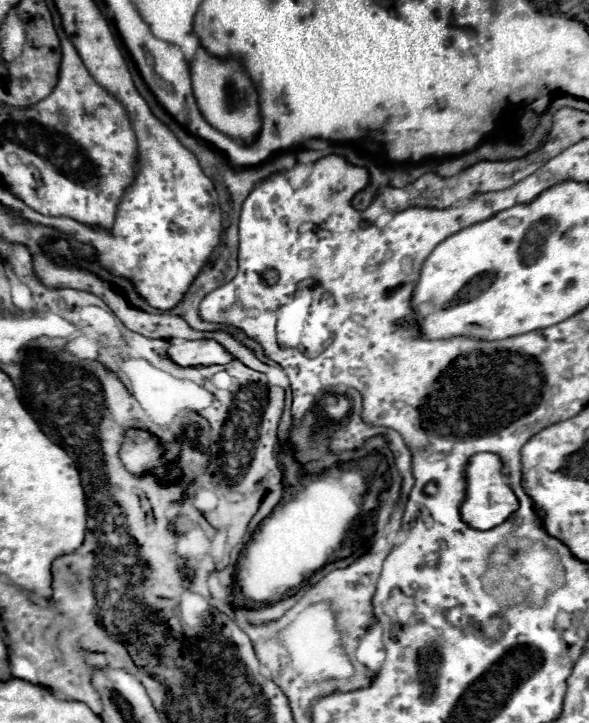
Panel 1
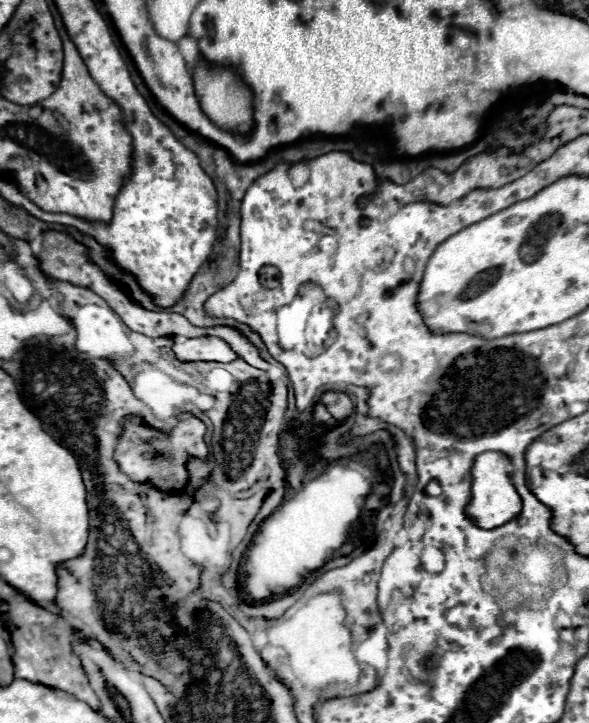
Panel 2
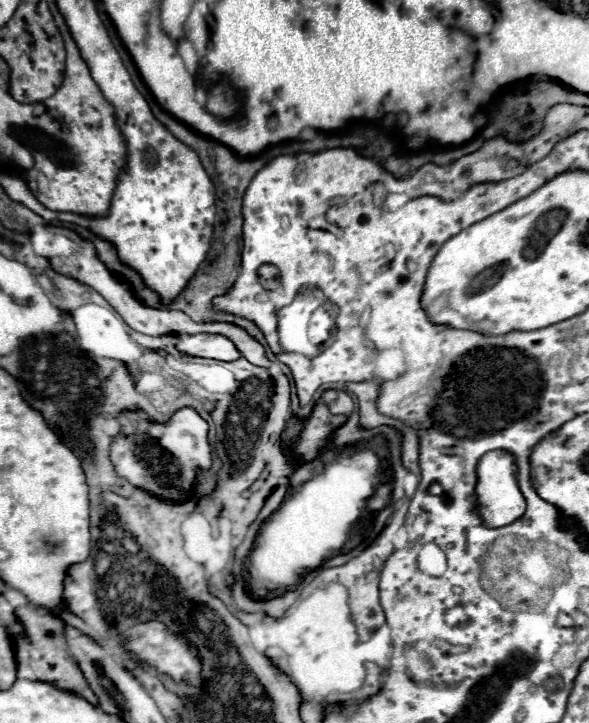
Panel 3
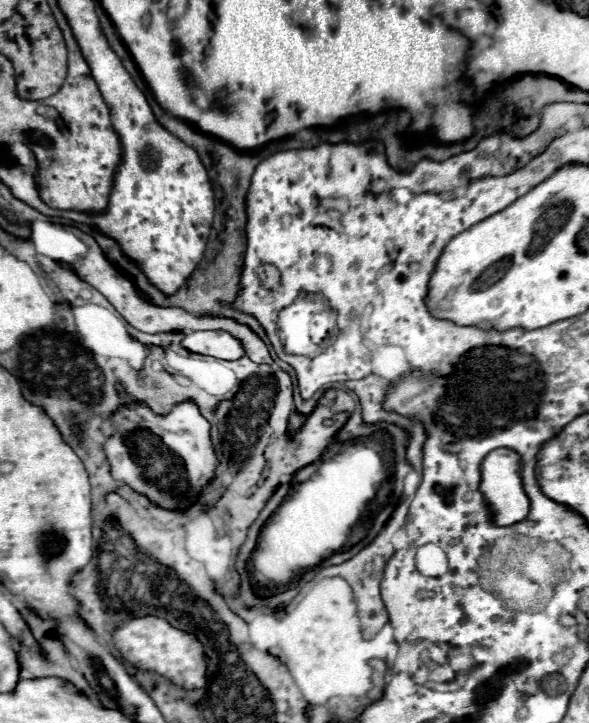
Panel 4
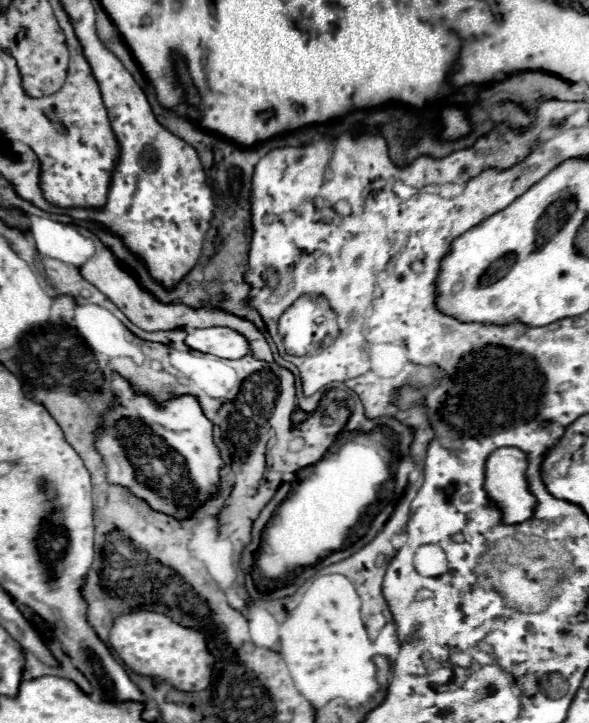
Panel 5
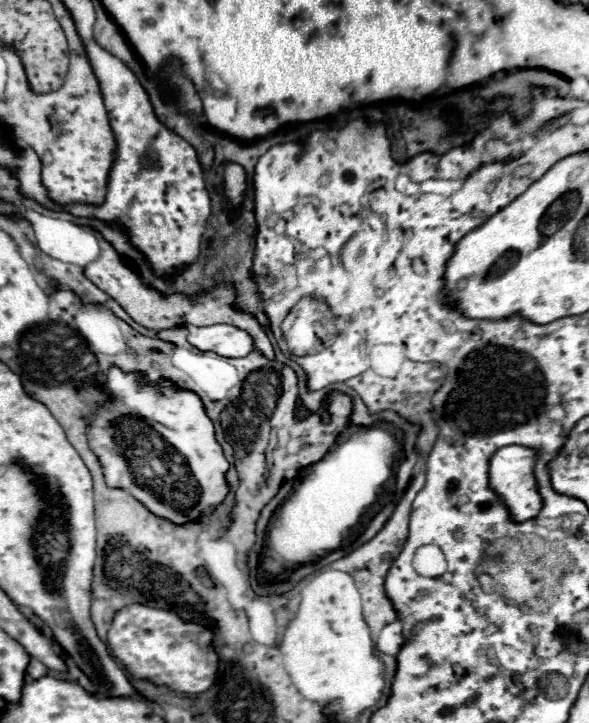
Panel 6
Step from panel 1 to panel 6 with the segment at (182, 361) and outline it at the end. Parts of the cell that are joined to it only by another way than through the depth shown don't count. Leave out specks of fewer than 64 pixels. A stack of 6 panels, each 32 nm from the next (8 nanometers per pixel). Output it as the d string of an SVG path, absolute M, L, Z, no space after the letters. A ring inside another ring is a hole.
M228 324L188 328L188 332L188 342L202 352L214 352L224 358L242 358L254 350L252 338L244 330L232 328Z

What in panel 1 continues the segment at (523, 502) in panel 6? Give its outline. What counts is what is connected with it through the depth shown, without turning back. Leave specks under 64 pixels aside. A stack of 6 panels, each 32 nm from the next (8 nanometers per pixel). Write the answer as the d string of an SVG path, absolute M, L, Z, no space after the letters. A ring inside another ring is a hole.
M490 452L474 454L466 464L464 480L466 480L466 490L464 490L464 502L460 506L460 514L464 524L468 524L470 528L490 530L502 524L518 508L518 500L504 480L504 466L500 464L496 454Z

